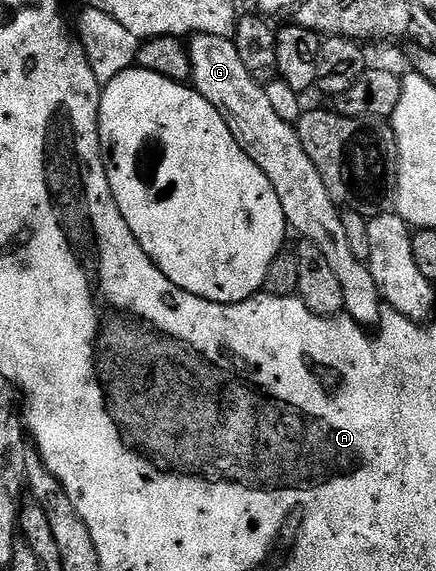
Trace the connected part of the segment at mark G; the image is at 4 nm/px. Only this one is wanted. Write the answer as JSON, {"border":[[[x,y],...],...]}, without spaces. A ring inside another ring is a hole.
{"border":[[[193,35],[187,44],[190,65],[192,66],[191,86],[202,97],[206,97],[215,107],[219,107],[224,118],[228,120],[228,127],[234,133],[238,145],[270,177],[270,185],[274,185],[274,193],[278,193],[278,201],[282,201],[282,213],[286,217],[289,228],[297,231],[299,237],[305,243],[318,245],[322,257],[330,261],[330,270],[334,277],[338,277],[338,285],[342,285],[342,297],[344,298],[344,311],[347,318],[359,323],[365,329],[372,329],[380,322],[382,300],[380,290],[374,281],[371,269],[367,263],[358,261],[354,252],[350,249],[346,228],[342,225],[342,211],[336,206],[336,202],[330,197],[326,184],[322,182],[322,173],[314,169],[314,161],[306,157],[306,149],[302,149],[302,141],[298,137],[293,124],[282,121],[278,112],[270,106],[264,87],[246,73],[246,65],[242,65],[242,57],[238,57],[238,49],[232,39],[226,37],[214,37],[213,35]]]}

